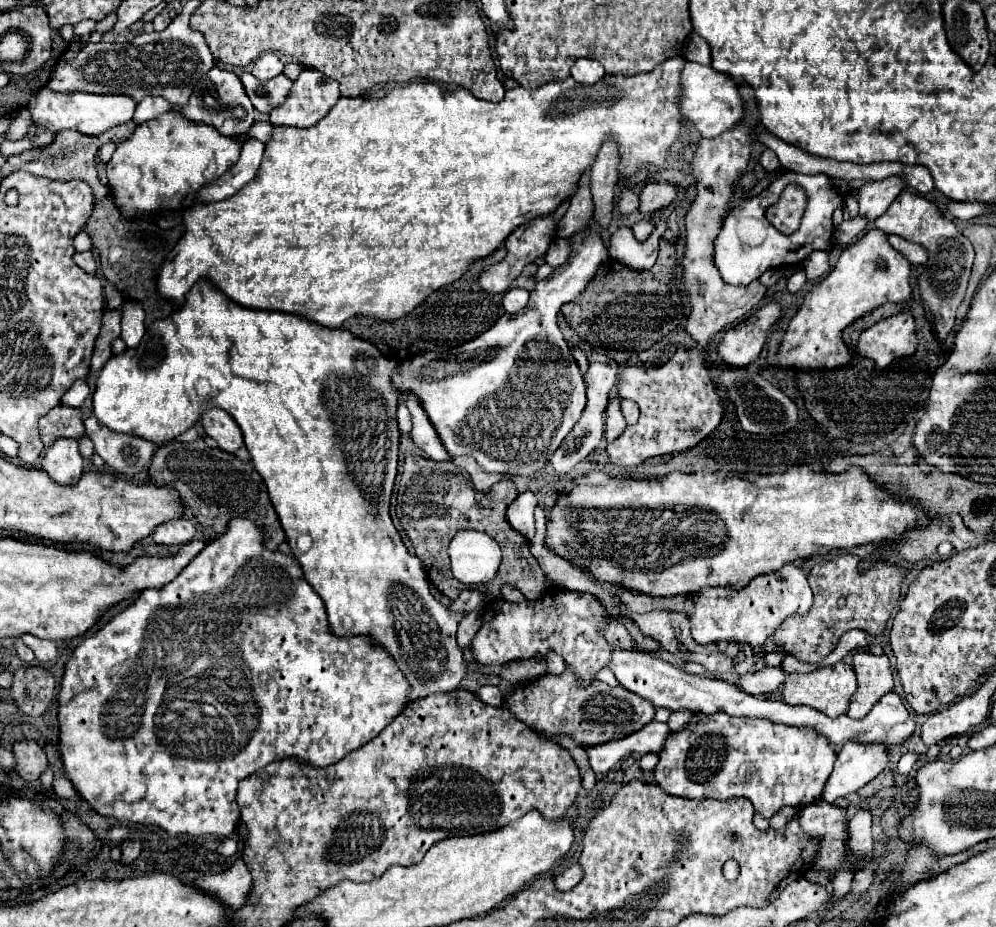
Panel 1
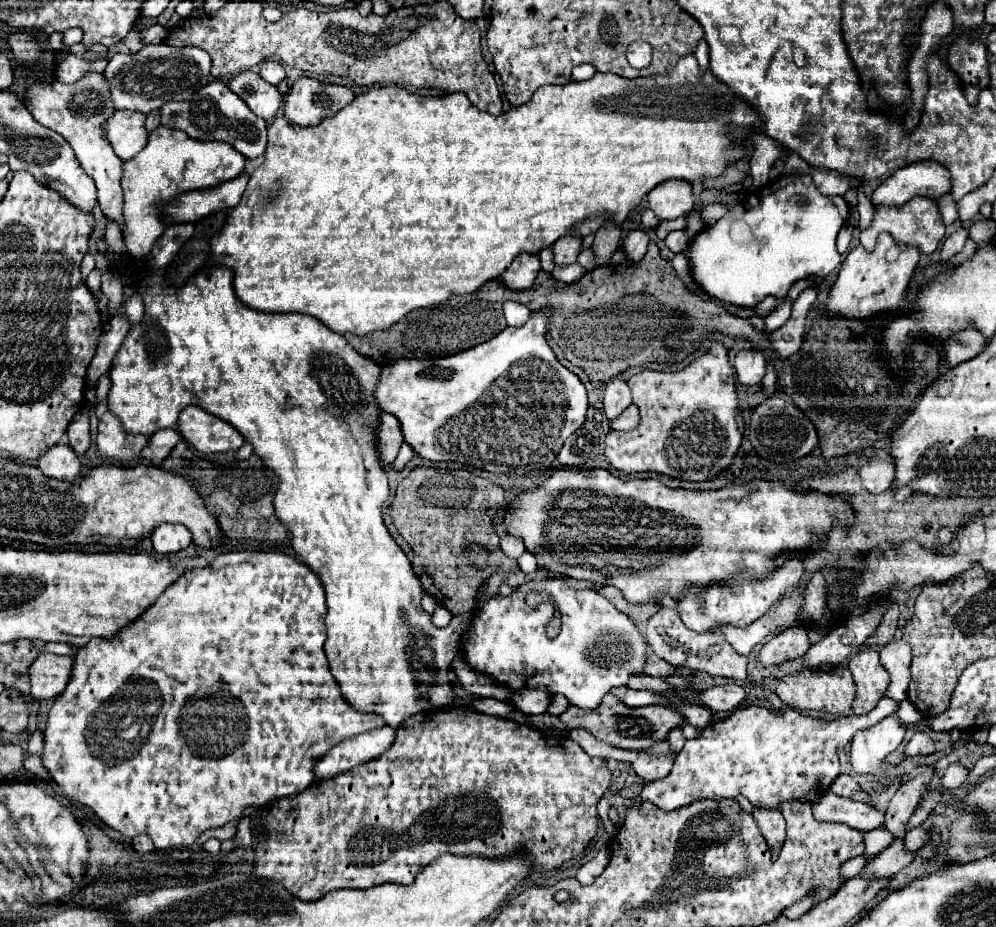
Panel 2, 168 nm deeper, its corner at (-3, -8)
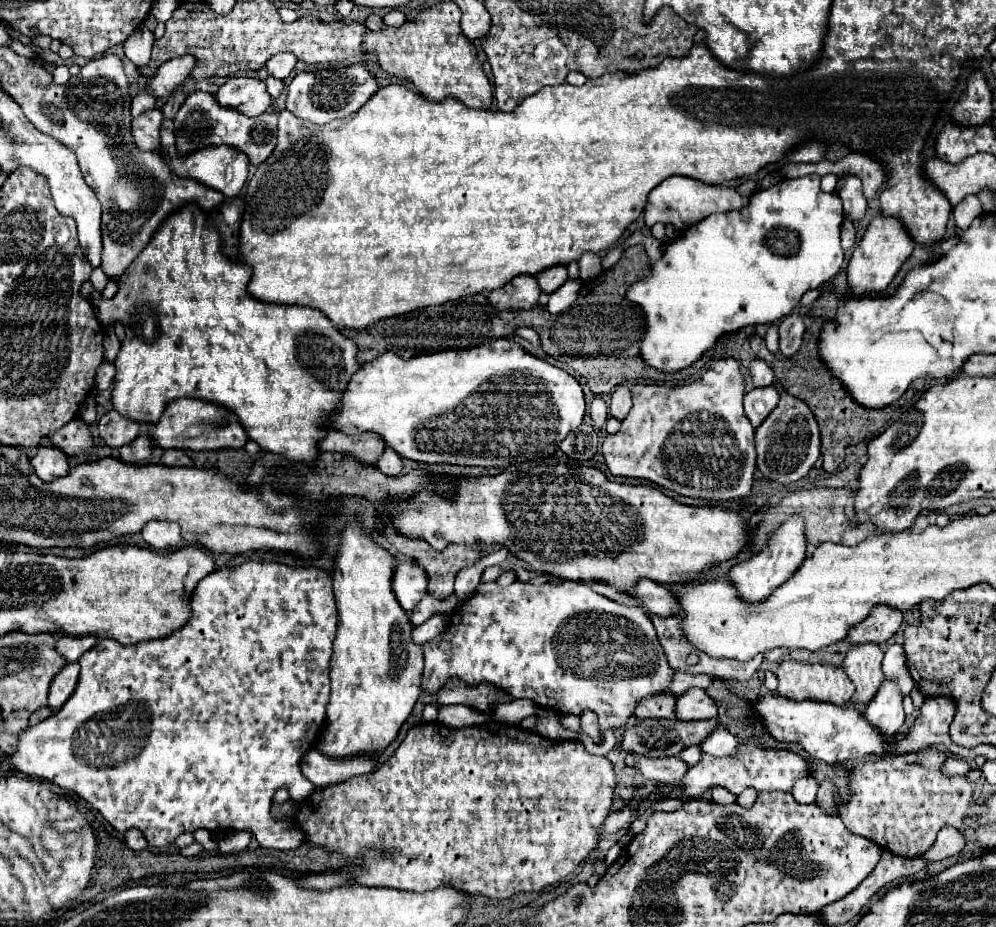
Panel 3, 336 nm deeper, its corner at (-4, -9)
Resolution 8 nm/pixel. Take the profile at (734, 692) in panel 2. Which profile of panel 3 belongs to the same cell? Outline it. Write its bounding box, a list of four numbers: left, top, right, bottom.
[676,689,718,719]

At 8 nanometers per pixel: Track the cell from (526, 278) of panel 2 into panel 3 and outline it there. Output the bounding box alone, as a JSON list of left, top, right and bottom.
[488,275,540,309]

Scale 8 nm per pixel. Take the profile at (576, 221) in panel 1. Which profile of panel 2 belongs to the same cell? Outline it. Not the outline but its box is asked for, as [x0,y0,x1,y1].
[553,236,581,266]

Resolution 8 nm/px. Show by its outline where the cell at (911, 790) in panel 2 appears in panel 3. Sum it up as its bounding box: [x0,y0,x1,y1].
[942,755,970,775]

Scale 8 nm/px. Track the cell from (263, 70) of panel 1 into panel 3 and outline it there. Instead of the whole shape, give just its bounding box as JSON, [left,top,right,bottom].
[266,53,296,79]

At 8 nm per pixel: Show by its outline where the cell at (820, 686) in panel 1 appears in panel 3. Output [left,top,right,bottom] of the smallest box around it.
[778,661,854,705]

